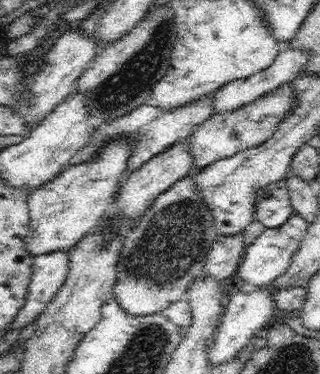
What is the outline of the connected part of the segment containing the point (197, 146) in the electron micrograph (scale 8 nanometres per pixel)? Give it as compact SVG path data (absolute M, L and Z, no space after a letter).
M288 83L276 88L270 94L265 94L251 105L239 107L238 110L229 113L214 114L208 122L202 123L202 126L199 126L188 139L194 166L202 170L212 163L237 155L240 151L261 145L263 141L274 136L278 123L281 123L286 115L292 113L294 105L296 105L294 85Z

